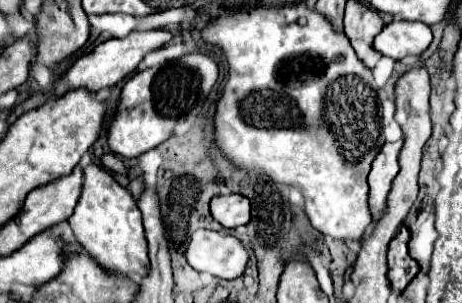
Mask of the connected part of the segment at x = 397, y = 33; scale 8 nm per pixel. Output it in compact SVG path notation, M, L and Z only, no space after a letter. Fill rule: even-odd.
M391 21L375 37L375 49L395 61L407 55L421 55L431 43L431 29L425 23Z

